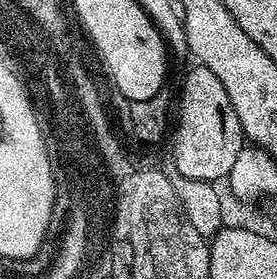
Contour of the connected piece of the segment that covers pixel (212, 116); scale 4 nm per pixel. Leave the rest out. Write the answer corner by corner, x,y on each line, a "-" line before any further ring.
198,64
185,77
179,93
179,109
181,118
176,118
173,137
173,169
187,179
211,181
214,183
228,178
231,167
235,167
235,159
239,159
241,150
246,148
247,138
239,123
239,115
235,115
235,107
231,107
231,99
227,99
227,91
219,79
215,79
215,71
203,64

